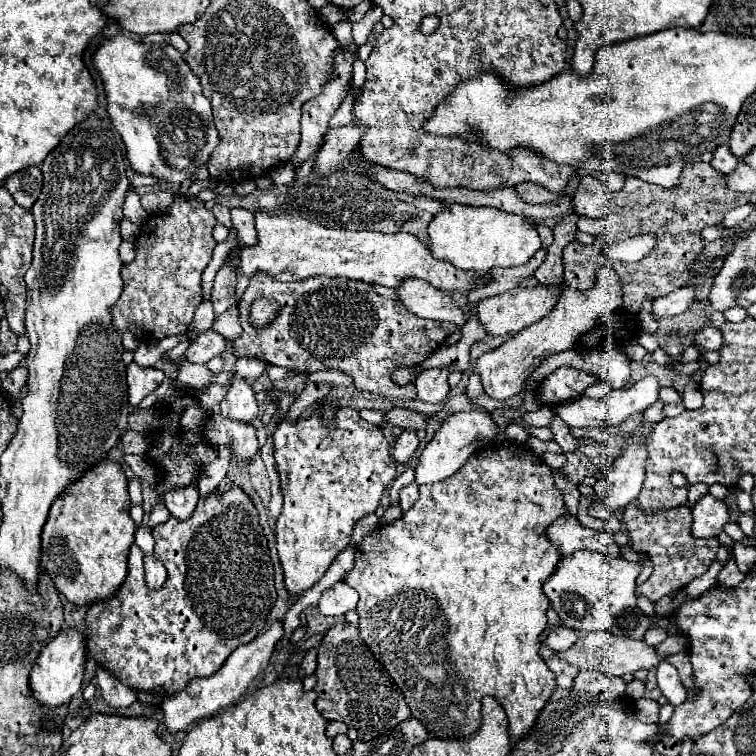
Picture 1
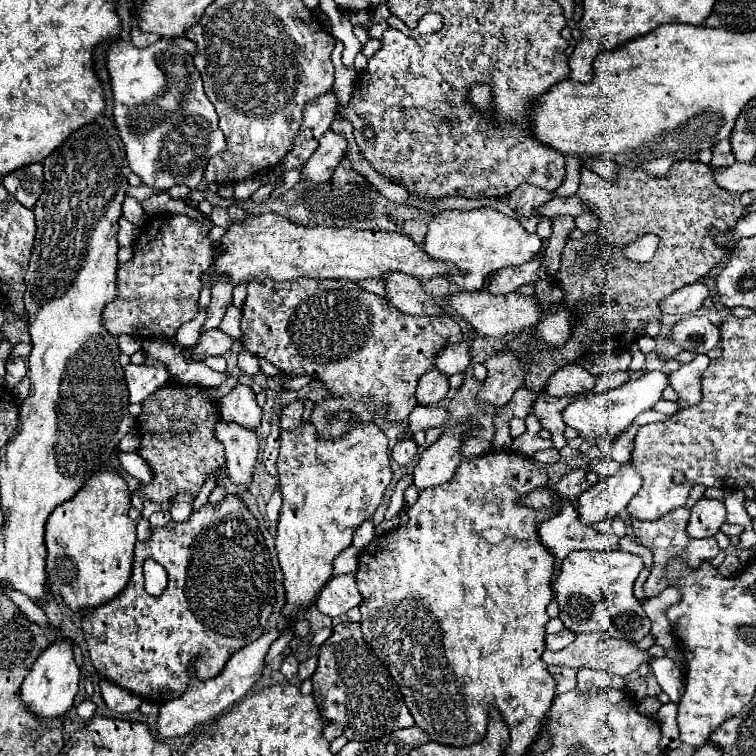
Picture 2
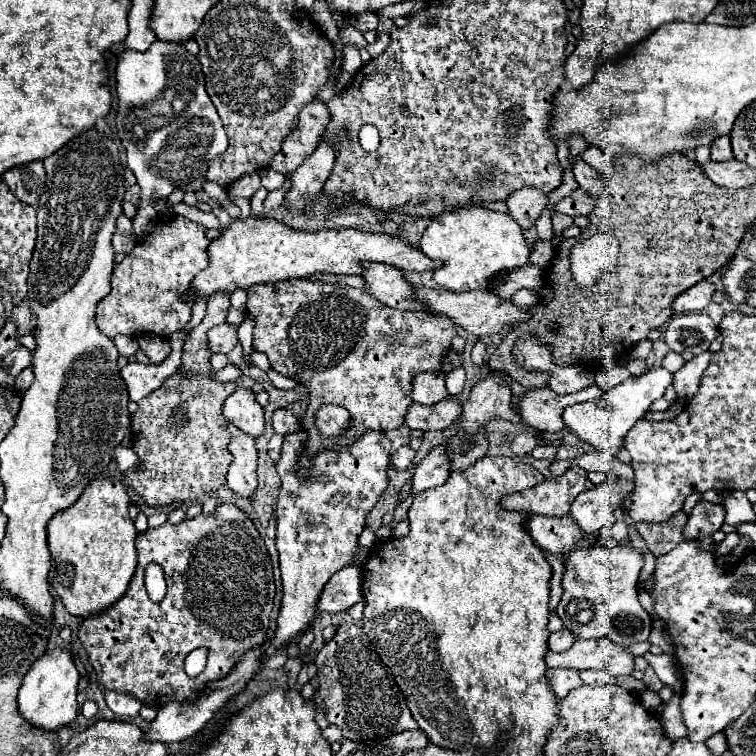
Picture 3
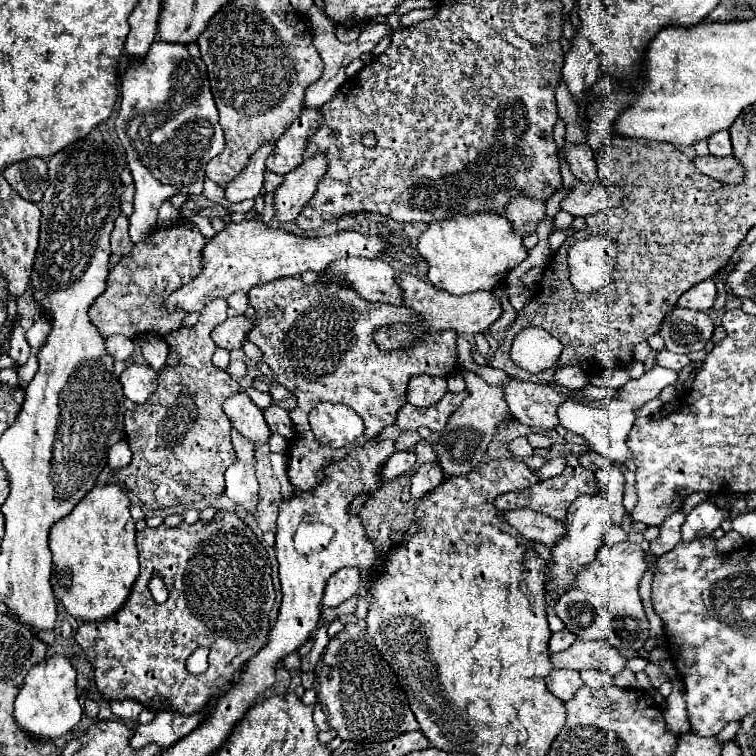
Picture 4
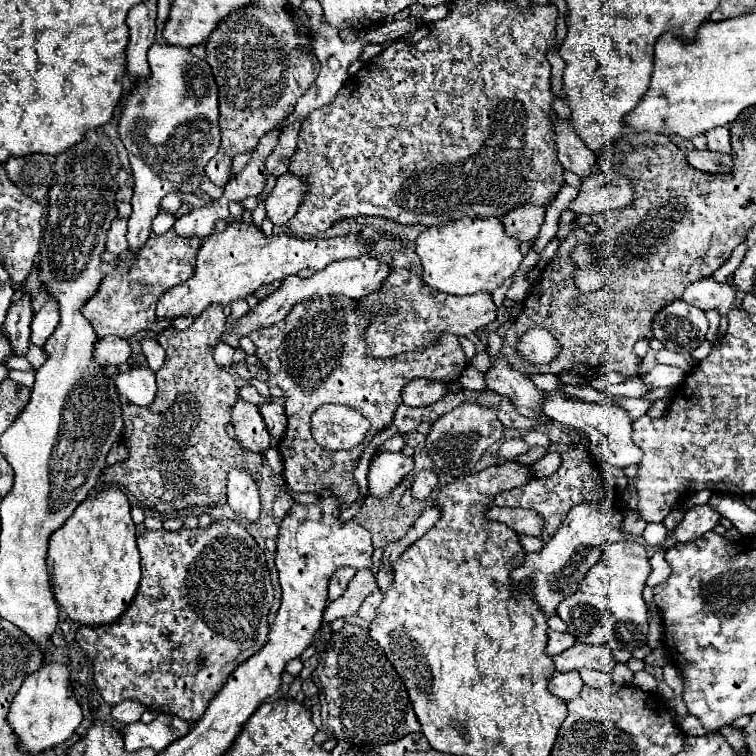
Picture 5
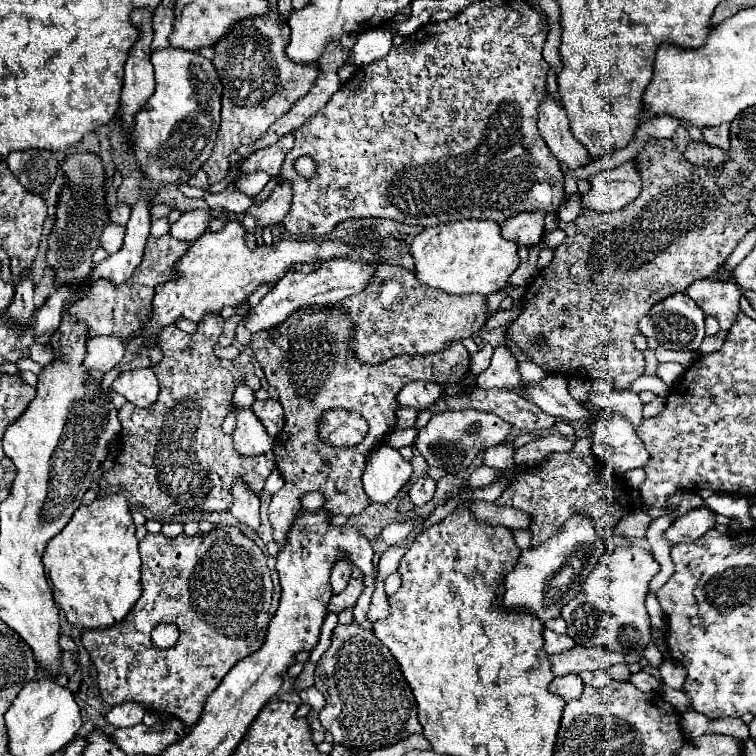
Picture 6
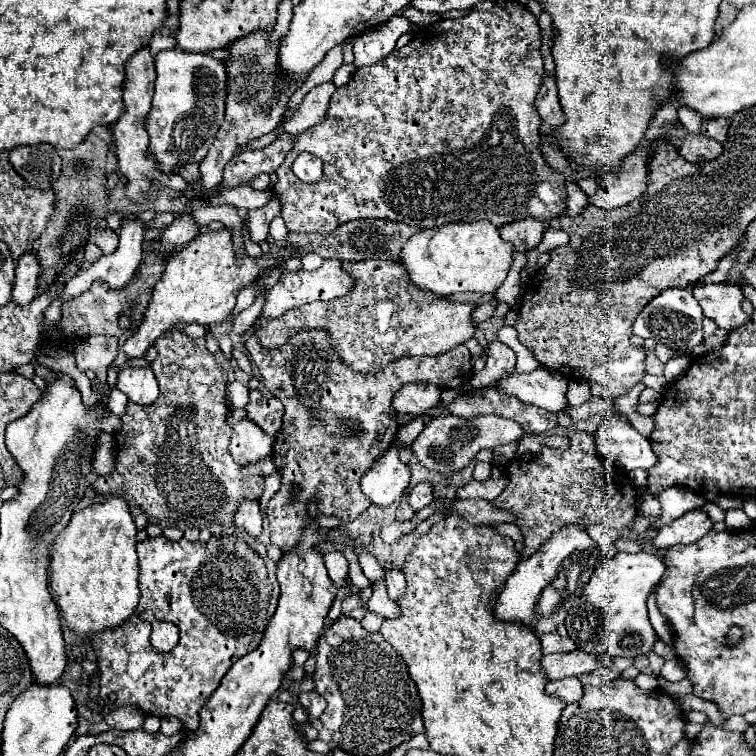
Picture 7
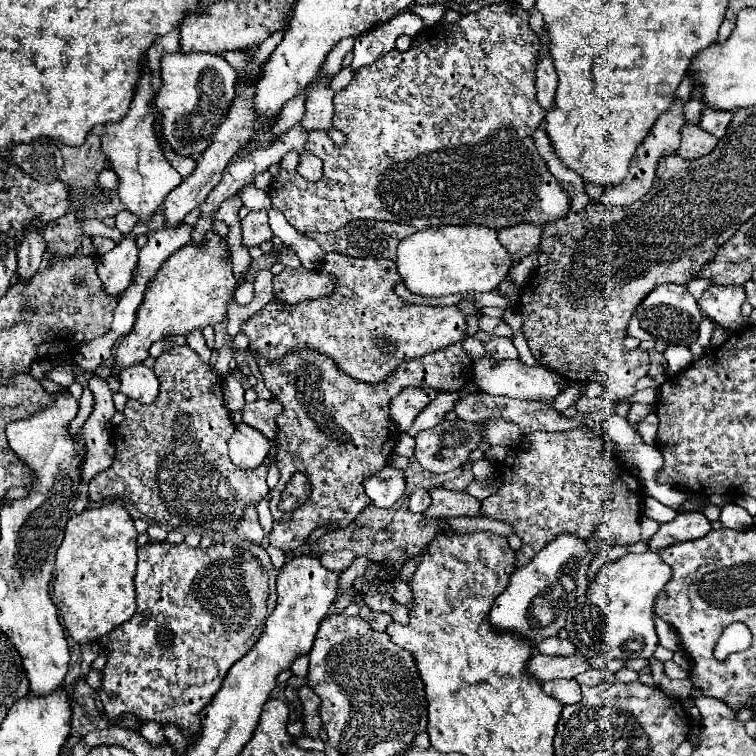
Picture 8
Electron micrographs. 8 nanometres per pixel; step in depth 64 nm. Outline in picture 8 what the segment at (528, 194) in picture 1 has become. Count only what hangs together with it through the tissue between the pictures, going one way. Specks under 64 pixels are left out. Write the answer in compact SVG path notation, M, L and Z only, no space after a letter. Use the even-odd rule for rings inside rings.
M516 224L512 228L504 228L498 232L500 242L506 246L510 256L524 258L538 250L542 238L540 224Z

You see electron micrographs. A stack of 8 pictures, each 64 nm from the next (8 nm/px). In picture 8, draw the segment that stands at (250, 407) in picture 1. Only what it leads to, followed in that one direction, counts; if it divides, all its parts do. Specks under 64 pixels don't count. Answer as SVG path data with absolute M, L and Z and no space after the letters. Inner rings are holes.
M240 422L228 440L230 460L240 468L256 468L264 462L272 442L256 428Z

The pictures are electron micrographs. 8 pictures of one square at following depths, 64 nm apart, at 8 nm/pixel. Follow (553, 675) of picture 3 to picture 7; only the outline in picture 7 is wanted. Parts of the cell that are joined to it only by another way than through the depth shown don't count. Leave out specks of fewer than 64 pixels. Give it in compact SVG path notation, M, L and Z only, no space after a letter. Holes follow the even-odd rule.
M562 678L562 680L550 680L546 684L546 692L552 696L560 696L564 702L576 702L582 696L582 684L578 678Z

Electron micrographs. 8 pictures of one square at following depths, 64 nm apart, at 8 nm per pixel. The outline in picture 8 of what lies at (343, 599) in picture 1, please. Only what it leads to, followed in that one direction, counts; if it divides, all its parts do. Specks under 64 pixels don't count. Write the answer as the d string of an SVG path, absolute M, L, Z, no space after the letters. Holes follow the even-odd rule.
M340 550L340 552L326 552L324 556L320 556L322 566L330 572L344 572L350 568L350 564L354 562L354 552L352 550Z

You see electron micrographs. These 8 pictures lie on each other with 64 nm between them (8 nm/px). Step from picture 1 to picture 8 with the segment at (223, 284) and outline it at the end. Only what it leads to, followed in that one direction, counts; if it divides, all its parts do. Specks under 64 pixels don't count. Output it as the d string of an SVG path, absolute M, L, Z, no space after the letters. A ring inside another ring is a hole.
M174 346L170 352L160 354L154 364L154 374L160 380L158 398L148 406L138 404L138 408L132 408L130 400L126 402L124 422L114 432L116 460L110 470L100 472L90 480L90 500L96 506L118 502L134 520L140 518L164 530L236 530L244 508L256 506L268 494L266 474L270 458L254 470L242 470L232 464L226 442L234 432L234 424L230 422L230 412L222 400L222 378L210 364L202 362L200 356L190 350L190 346Z

